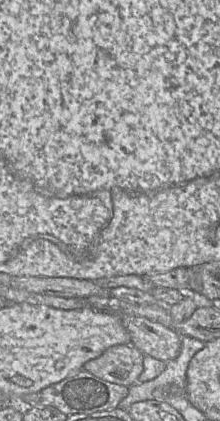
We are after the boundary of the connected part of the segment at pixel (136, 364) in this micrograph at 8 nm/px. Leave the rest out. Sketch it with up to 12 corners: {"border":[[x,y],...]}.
{"border":[[132,344],[114,345],[82,369],[130,387],[144,354]]}

